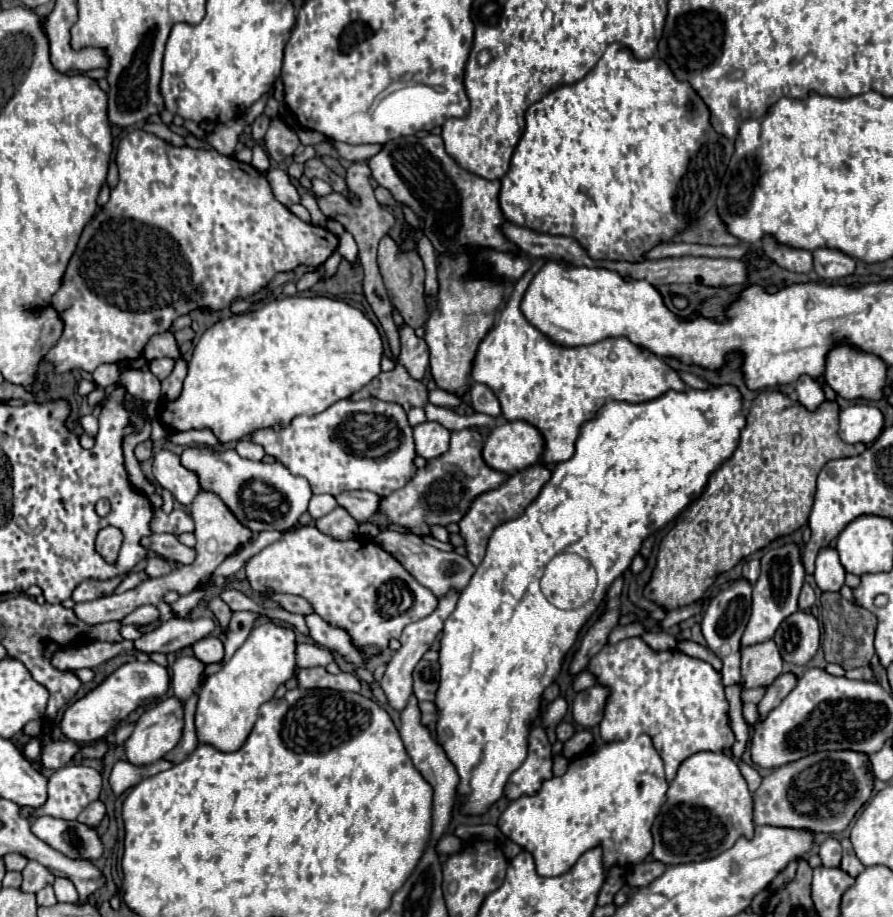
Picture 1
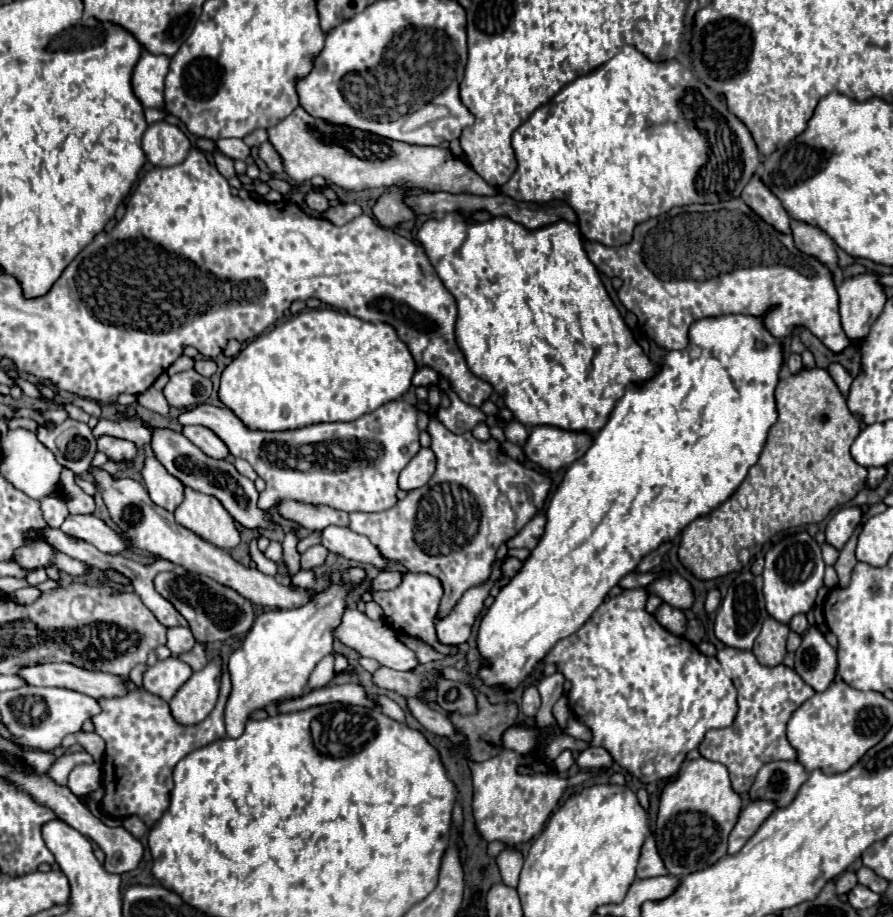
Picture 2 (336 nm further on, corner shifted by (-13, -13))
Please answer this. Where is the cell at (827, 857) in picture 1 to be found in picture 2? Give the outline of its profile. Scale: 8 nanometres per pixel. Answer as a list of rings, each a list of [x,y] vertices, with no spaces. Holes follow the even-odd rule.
[[[848,870],[848,872],[844,872],[844,874],[836,880],[836,892],[838,892],[838,894],[848,894],[856,884],[858,884],[856,874],[854,874],[852,870]]]

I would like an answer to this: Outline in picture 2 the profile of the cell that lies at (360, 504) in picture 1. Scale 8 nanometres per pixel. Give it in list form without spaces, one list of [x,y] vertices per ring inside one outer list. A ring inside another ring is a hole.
[[[280,500],[280,504],[274,506],[274,510],[294,522],[300,528],[308,530],[322,530],[326,526],[348,526],[348,512],[340,512],[328,506],[316,508],[314,504],[300,504],[294,500]]]

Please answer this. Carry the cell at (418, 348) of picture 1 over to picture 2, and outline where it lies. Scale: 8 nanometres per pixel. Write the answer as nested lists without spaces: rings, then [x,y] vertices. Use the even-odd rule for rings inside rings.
[[[438,418],[430,420],[428,434],[432,438],[430,448],[436,456],[436,472],[430,482],[408,492],[404,500],[396,502],[384,512],[352,512],[348,528],[356,534],[366,536],[382,552],[384,558],[402,564],[408,572],[424,572],[436,576],[444,586],[444,598],[438,612],[442,618],[454,608],[454,604],[468,588],[488,580],[498,546],[516,536],[540,512],[540,504],[544,508],[552,480],[548,474],[542,474],[530,466],[522,466],[520,462],[506,456],[494,438],[480,442],[470,432],[452,434]]]

